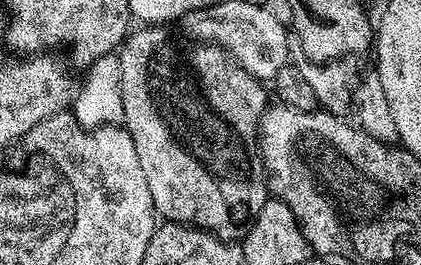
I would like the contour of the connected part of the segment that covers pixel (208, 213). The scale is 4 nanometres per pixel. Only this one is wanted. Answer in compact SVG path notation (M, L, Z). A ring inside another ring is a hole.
M148 25L136 28L127 40L119 46L119 70L121 71L121 103L123 104L123 120L127 134L133 139L133 147L137 147L137 159L141 159L141 171L145 171L145 183L149 183L149 195L153 195L156 214L163 221L175 221L178 225L191 225L195 229L204 229L222 241L242 242L251 230L251 223L261 207L269 199L267 173L263 170L263 157L259 153L259 121L269 108L264 82L249 75L232 59L226 49L212 45L206 41L196 41L182 32L170 33L170 28L162 25Z

